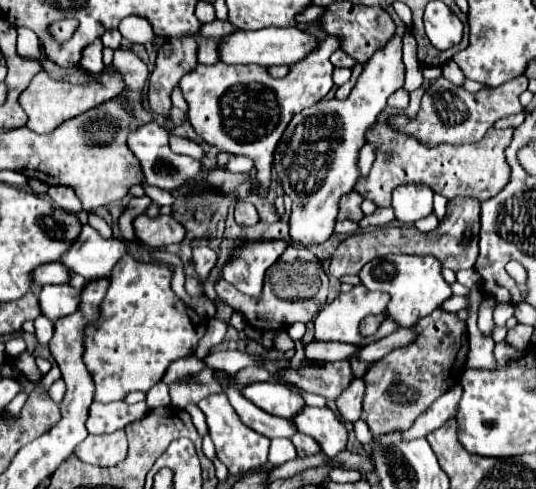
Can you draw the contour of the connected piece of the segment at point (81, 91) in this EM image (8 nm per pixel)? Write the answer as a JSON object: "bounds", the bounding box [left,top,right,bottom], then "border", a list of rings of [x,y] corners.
{"bounds":[20,67,124,133],"border":[[[114,67],[110,71],[104,71],[102,79],[94,77],[94,81],[90,85],[72,85],[72,83],[62,83],[62,81],[54,81],[48,77],[46,71],[40,71],[30,87],[20,95],[20,105],[24,105],[24,111],[28,113],[28,123],[26,127],[32,129],[34,133],[52,133],[62,121],[68,121],[72,117],[78,117],[82,113],[86,113],[92,107],[102,105],[104,101],[114,99],[124,87],[122,77],[114,71]]]}

